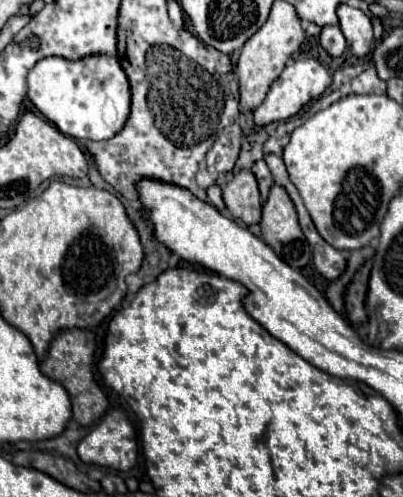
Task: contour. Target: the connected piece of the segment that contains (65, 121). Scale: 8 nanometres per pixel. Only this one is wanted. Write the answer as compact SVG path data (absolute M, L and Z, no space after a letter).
M86 55L76 61L44 57L28 73L28 97L44 117L72 139L110 139L130 115L130 83L114 55Z

